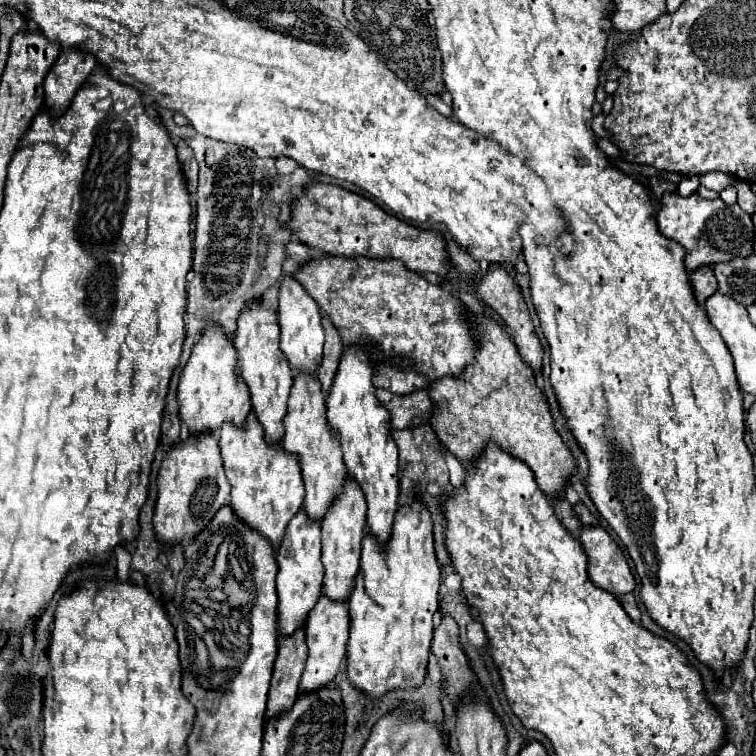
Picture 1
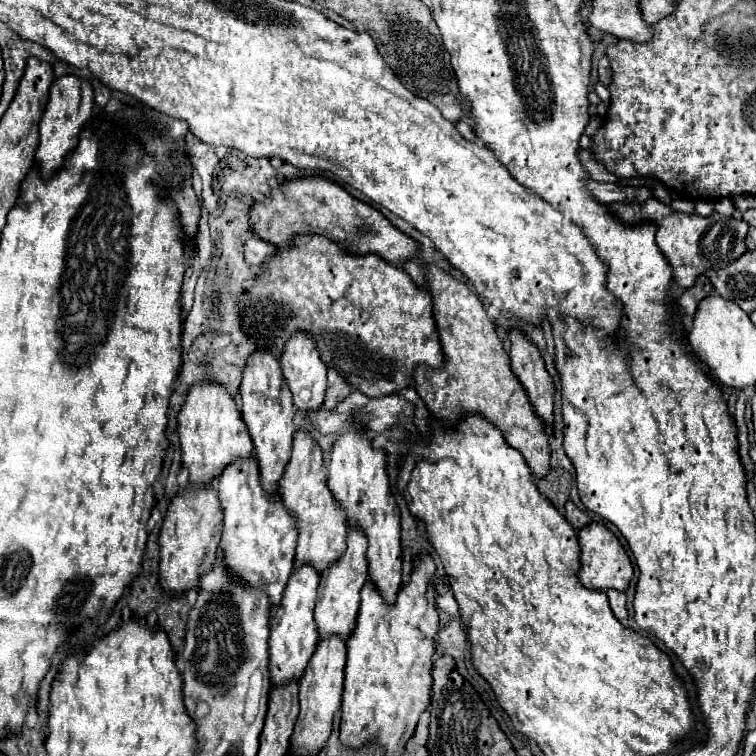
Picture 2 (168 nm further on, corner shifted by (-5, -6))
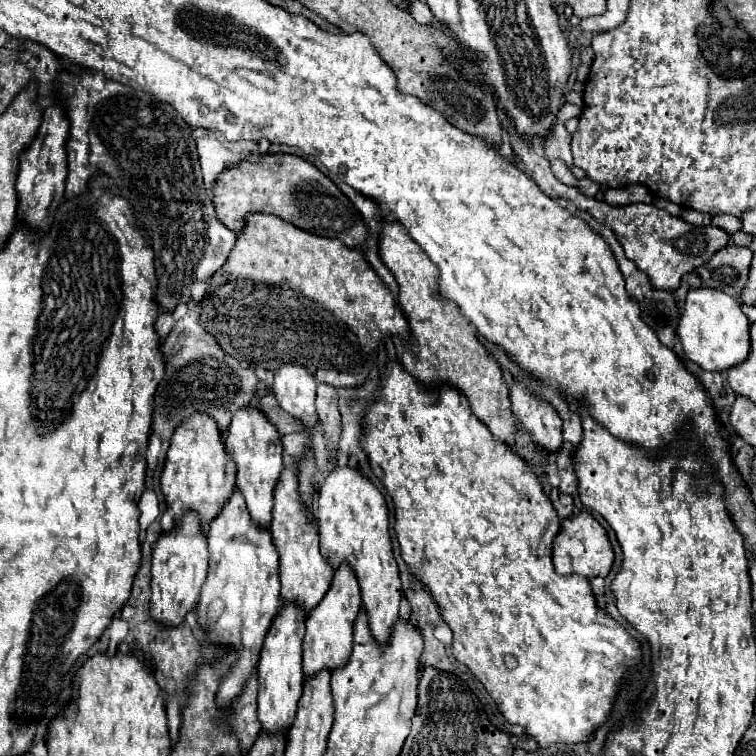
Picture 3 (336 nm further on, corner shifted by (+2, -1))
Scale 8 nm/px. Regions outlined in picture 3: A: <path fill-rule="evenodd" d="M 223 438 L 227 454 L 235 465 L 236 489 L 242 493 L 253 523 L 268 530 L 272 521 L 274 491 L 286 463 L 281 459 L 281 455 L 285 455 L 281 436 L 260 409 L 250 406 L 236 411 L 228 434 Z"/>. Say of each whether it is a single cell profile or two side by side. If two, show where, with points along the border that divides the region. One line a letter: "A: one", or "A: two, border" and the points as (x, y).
A: one

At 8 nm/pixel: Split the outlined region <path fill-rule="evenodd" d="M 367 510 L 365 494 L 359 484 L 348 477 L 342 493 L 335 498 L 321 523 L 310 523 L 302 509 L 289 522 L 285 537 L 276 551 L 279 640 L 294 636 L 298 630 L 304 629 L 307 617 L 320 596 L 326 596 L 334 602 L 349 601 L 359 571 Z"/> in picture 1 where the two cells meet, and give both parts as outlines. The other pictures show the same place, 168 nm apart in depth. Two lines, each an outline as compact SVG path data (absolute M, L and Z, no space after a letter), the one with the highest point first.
M346 478L342 493L333 501L332 507L327 511L326 518L321 521L321 562L324 568L321 595L334 602L349 601L362 554L362 541L366 535L366 518L368 506L365 494L360 490L359 484L352 478Z
M300 509L289 522L285 529L285 537L276 551L279 640L294 636L298 630L304 629L309 613L322 596L324 568L321 562L321 534L320 523L310 523L305 511Z

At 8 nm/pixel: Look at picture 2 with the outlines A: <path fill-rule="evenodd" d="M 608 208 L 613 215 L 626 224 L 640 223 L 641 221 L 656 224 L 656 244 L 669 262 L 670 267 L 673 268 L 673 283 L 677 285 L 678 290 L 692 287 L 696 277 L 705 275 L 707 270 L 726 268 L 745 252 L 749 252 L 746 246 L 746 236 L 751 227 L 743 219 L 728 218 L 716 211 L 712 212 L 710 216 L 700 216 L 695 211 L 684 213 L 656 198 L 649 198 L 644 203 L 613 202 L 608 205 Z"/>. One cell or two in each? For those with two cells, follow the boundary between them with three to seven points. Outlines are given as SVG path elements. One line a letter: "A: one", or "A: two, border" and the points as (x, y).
A: one

